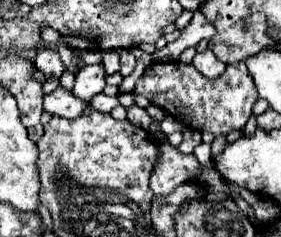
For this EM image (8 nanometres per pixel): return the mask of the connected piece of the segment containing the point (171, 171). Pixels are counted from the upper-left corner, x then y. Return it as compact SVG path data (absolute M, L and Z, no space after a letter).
M168 140L158 142L158 160L150 176L150 188L154 194L170 194L178 184L202 174L202 166L194 154L184 156Z

